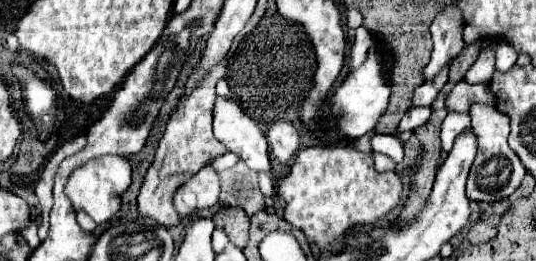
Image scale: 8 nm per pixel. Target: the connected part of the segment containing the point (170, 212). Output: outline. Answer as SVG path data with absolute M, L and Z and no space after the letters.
M223 57L211 71L203 77L203 81L183 97L183 101L177 103L173 109L169 121L167 121L167 131L163 139L159 141L159 149L155 155L153 165L149 167L141 193L137 197L137 207L143 217L151 217L159 221L159 225L179 225L181 215L177 215L177 209L173 207L173 195L177 187L181 187L189 177L193 177L201 167L205 167L209 161L213 161L219 155L225 155L229 149L215 139L213 135L213 103L215 103L215 85L219 79L223 79L227 73L227 57Z

